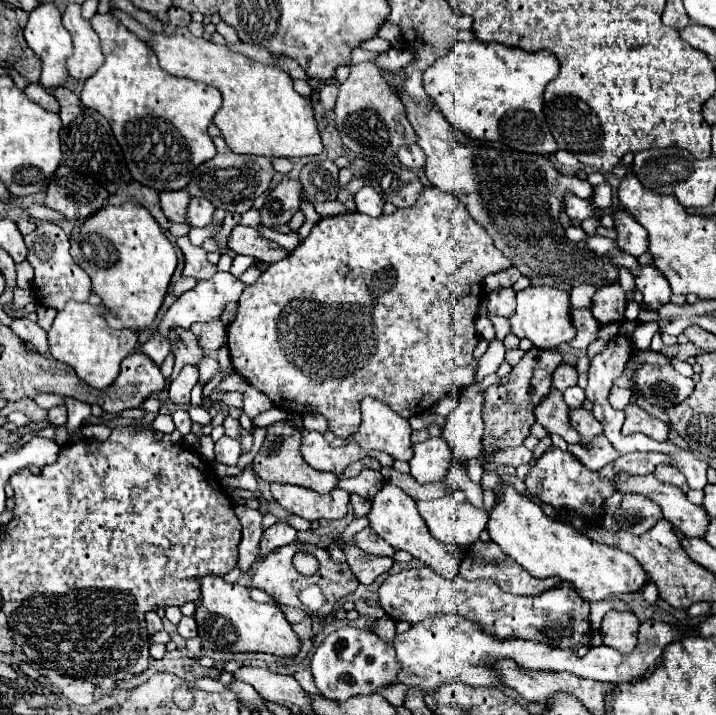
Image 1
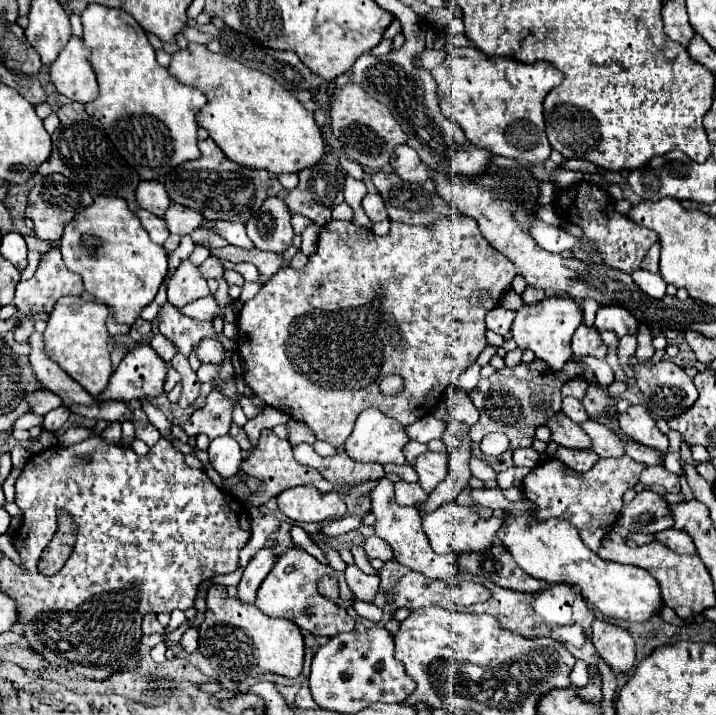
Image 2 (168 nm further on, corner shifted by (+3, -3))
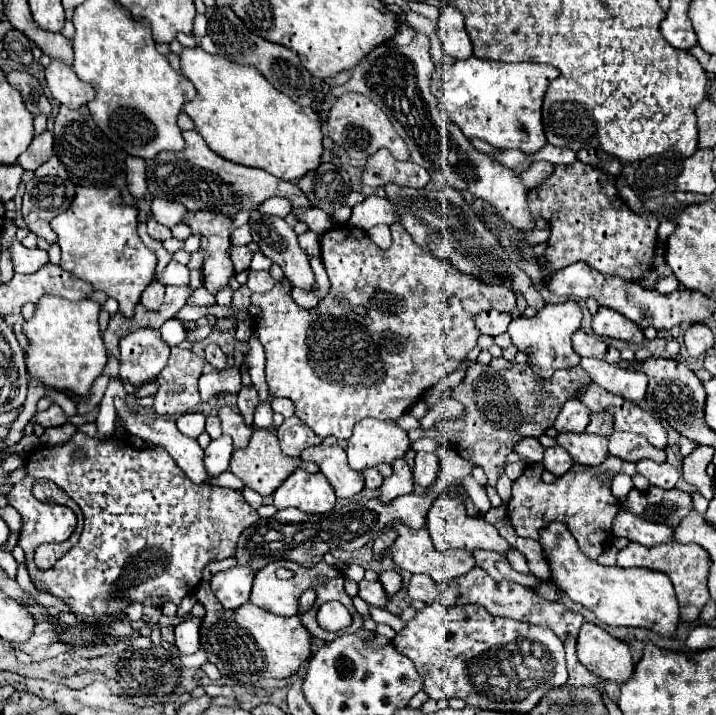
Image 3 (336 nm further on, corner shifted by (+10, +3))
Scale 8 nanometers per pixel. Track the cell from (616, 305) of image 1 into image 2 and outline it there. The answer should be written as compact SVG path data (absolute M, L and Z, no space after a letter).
M609 305L609 307L599 307L595 317L595 327L601 331L603 329L613 331L617 337L623 337L623 335L635 335L639 323L633 321L633 315L627 309Z

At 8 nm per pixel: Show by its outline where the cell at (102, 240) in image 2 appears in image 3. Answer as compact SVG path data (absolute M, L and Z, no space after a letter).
M78 187L74 205L54 217L50 225L56 231L62 249L60 267L90 283L96 291L104 291L108 297L116 299L120 303L120 313L132 317L142 291L154 279L158 259L138 237L136 209L122 201L120 191L114 187Z

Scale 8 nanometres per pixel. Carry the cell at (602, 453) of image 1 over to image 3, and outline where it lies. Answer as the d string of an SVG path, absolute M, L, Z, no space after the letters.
M550 447L550 449L544 451L544 461L542 463L544 463L546 471L560 477L560 475L564 475L566 471L572 469L574 459L568 455L568 451L562 451L562 447Z

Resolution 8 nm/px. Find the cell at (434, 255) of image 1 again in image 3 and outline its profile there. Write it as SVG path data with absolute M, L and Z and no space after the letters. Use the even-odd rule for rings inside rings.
M348 223L344 225L336 225L336 227L330 227L328 231L322 233L320 237L320 257L322 257L322 263L326 267L326 273L330 277L330 293L312 309L304 309L300 307L292 297L290 297L290 291L292 291L292 285L290 281L284 277L282 281L274 281L274 287L268 291L268 293L252 293L250 301L254 307L260 309L260 313L256 315L254 319L254 331L260 339L260 343L264 345L266 349L266 383L268 383L268 391L272 397L286 397L294 403L296 407L296 417L300 417L318 437L336 437L336 439L348 439L350 437L350 431L352 431L352 425L356 423L356 419L364 419L364 417L374 417L374 419L392 419L396 421L400 415L404 415L412 403L416 403L432 385L440 383L448 373L456 371L460 367L460 363L466 359L466 355L476 347L478 343L478 329L474 325L474 315L484 311L484 309L500 309L500 311L512 311L514 305L516 305L516 297L512 293L510 287L506 285L490 285L490 283L484 283L482 279L470 275L470 273L462 273L458 269L454 269L450 263L438 259L434 253L430 253L428 249L420 247L414 243L414 239L404 231L404 227L400 223L392 223L390 225L390 231L392 231L392 245L390 249L382 251L378 245L374 245L370 241L370 237L366 235L366 231L362 229L356 229L356 227L350 227ZM378 295L382 297L390 297L394 301L400 301L396 307L392 307L390 303L392 301L380 301ZM358 307L364 307L366 311L364 313L358 313L356 309ZM368 373L376 373L372 377L368 377Z

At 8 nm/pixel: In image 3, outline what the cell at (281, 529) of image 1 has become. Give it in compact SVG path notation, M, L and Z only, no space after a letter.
M248 563L236 565L228 571L216 573L210 581L210 587L226 609L236 609L250 601L250 589L252 589L254 575L256 571L250 569Z

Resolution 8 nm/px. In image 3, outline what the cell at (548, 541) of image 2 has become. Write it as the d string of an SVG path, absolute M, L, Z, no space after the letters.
M548 523L538 531L538 543L542 547L542 553L546 557L546 563L550 567L550 583L554 583L560 591L564 591L572 601L582 603L588 607L602 623L612 625L612 627L644 627L644 629L654 629L660 635L672 635L676 625L678 625L678 599L674 593L674 585L670 583L668 575L662 575L660 571L650 571L646 567L628 567L622 569L618 565L606 567L600 565L598 561L588 559L582 555L582 551L576 545L576 539L570 535L564 523Z

